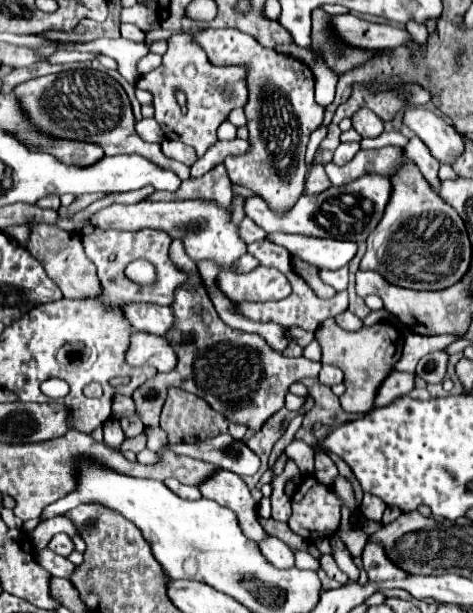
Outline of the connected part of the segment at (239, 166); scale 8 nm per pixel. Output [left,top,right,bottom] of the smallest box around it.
[197,29,323,209]

